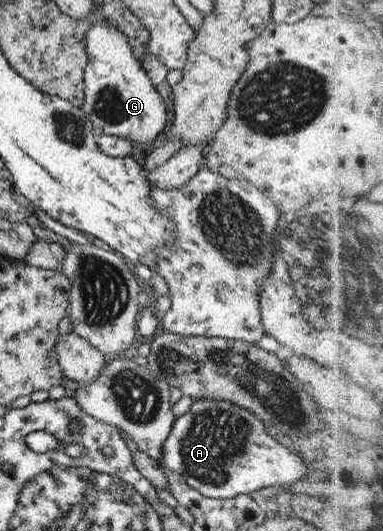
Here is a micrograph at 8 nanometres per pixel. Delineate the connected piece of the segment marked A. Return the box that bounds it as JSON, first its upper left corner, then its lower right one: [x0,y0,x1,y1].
[160,400,307,499]

